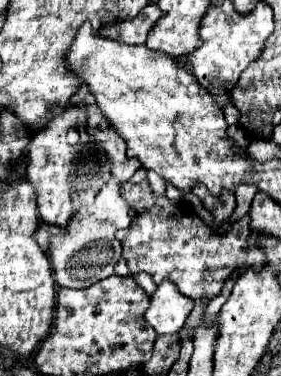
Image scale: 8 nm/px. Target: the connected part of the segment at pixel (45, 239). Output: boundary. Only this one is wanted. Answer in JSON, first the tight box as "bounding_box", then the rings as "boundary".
{"bounding_box":[35,226,65,250],"boundary":[[[41,226],[35,234],[35,240],[37,244],[41,246],[41,250],[47,250],[49,248],[49,238],[51,236],[57,236],[57,234],[65,234],[65,228],[59,228],[59,226]]]}

